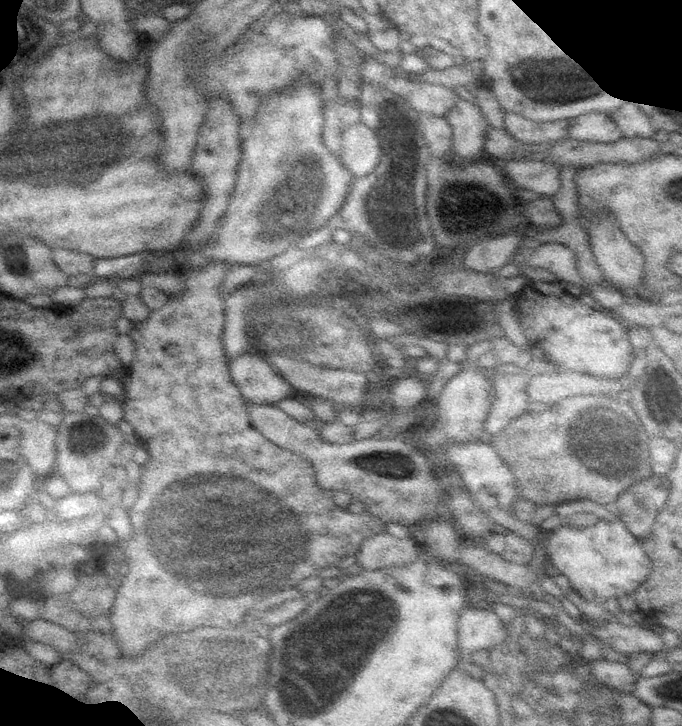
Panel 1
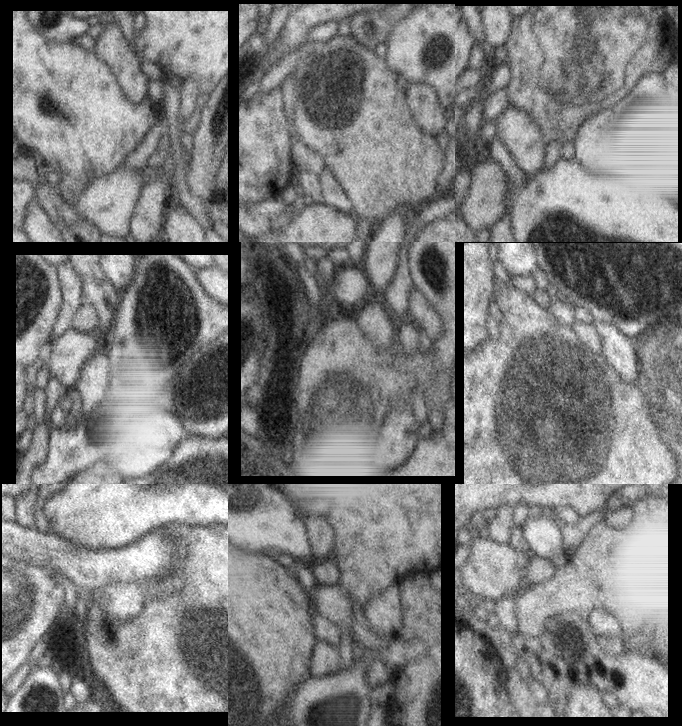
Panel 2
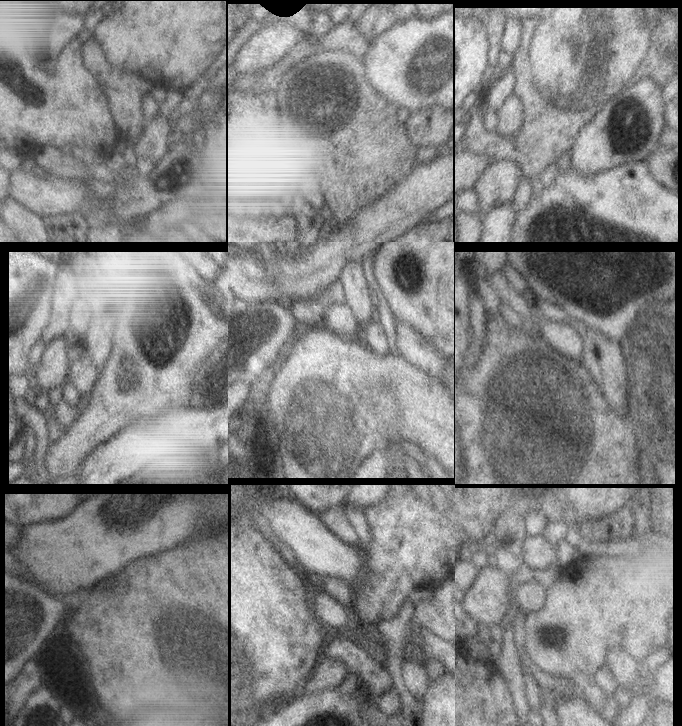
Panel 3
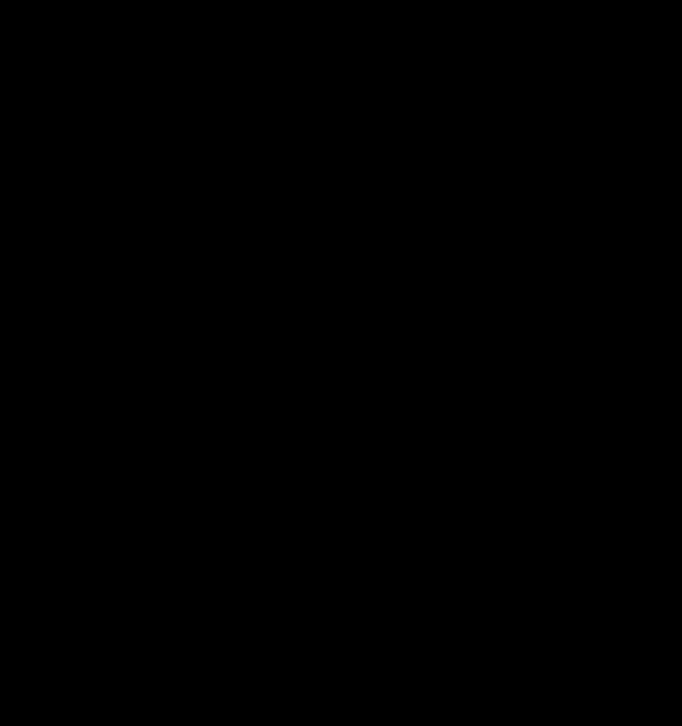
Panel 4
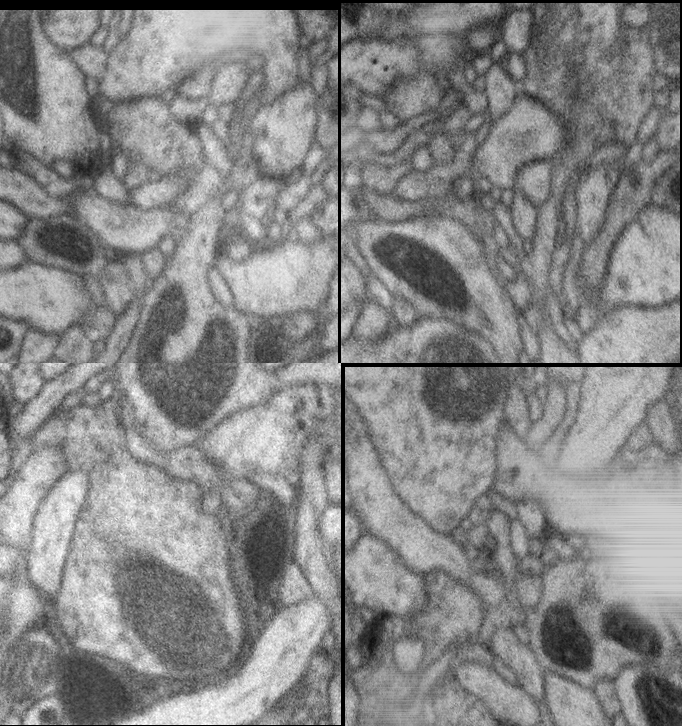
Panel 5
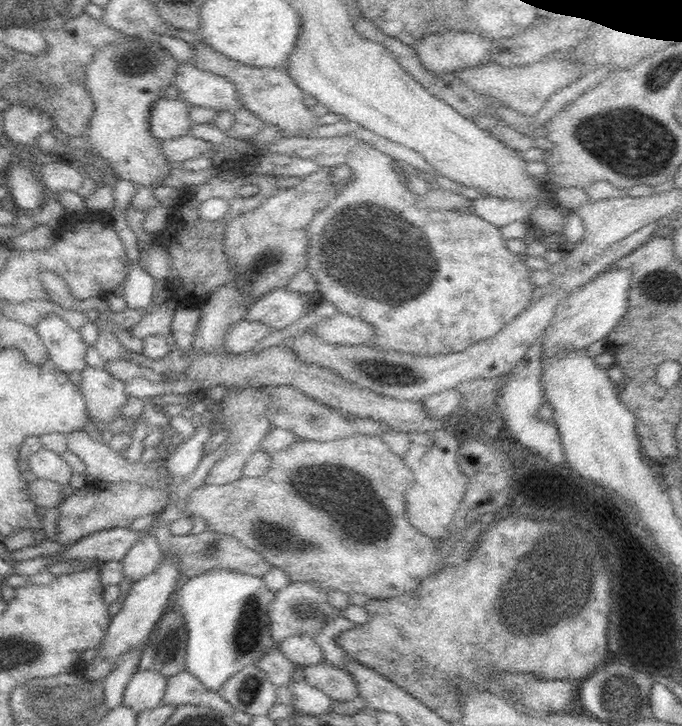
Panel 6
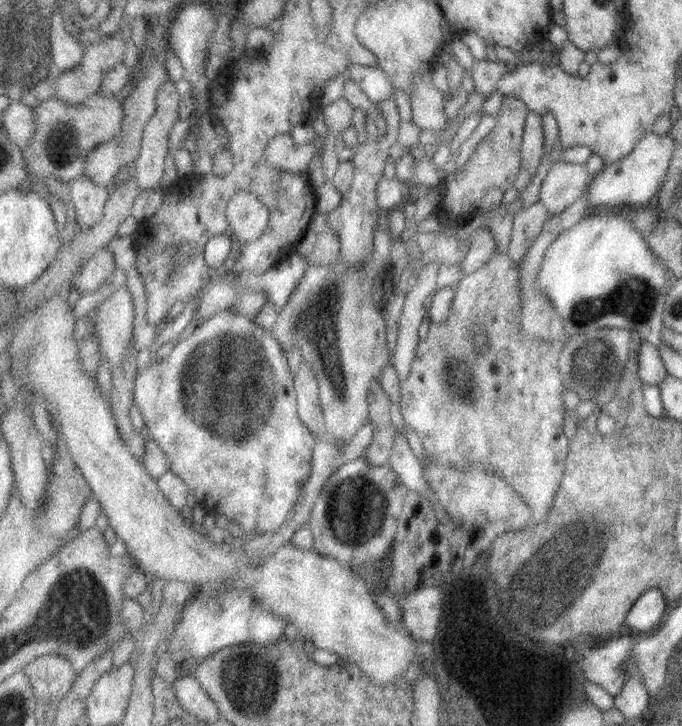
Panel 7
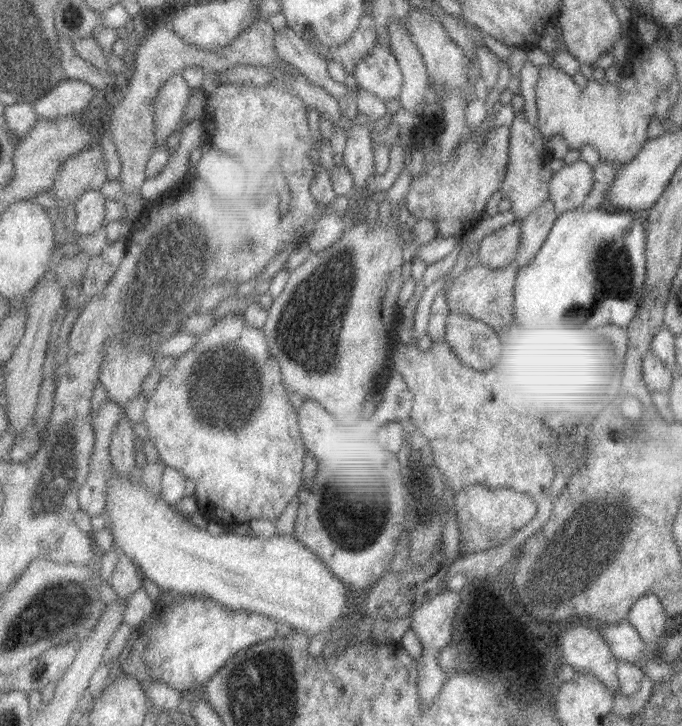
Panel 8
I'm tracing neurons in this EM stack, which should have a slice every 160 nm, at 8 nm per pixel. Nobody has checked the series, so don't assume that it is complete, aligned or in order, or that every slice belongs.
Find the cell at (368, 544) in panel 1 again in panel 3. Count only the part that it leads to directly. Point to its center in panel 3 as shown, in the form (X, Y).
(497, 222)

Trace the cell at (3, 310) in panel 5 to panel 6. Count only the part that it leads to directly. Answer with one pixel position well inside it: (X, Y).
(225, 611)

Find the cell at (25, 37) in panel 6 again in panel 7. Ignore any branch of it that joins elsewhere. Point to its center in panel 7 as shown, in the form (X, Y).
(67, 51)

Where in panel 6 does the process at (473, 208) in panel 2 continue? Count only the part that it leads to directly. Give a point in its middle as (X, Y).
(169, 119)

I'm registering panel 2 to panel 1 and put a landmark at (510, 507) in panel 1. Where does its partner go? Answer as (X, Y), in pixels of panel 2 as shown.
(425, 156)

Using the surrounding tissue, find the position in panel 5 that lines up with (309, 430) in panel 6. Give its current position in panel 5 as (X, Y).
(273, 348)

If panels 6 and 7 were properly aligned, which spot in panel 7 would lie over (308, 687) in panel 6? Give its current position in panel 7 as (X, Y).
(679, 367)

